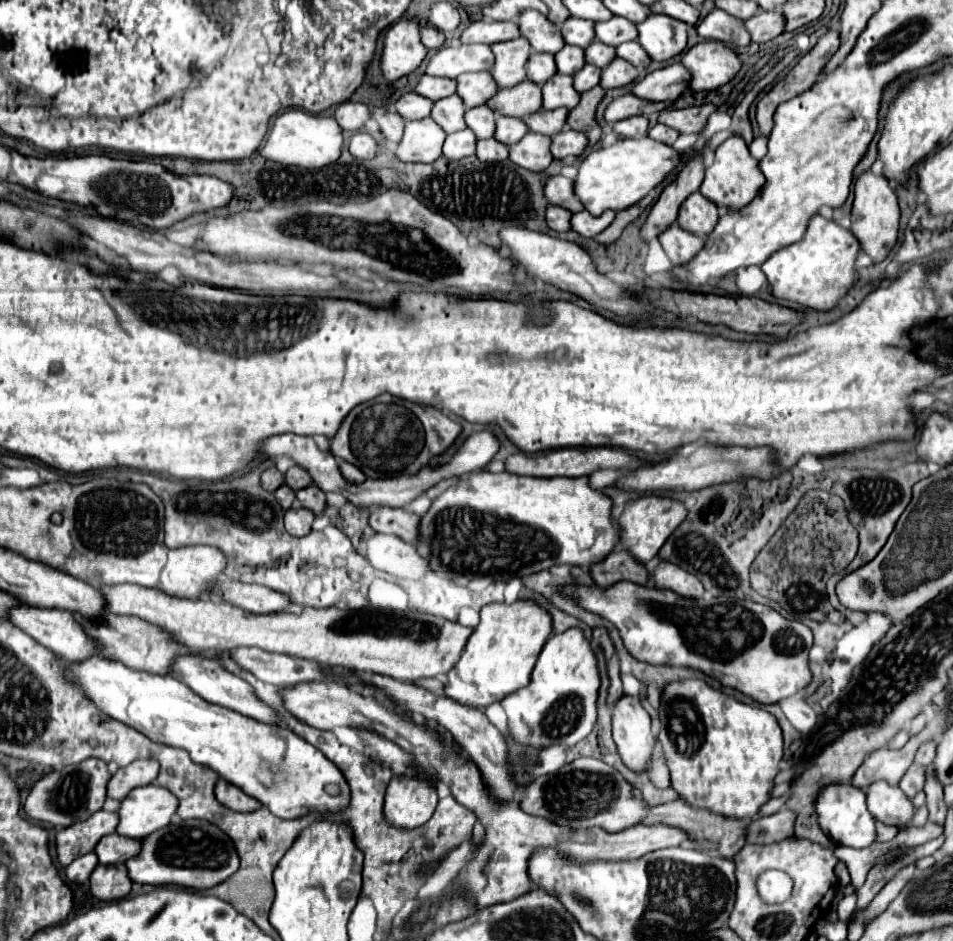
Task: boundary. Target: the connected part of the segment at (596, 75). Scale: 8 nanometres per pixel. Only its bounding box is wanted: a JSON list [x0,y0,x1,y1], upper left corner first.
[574,64,600,94]

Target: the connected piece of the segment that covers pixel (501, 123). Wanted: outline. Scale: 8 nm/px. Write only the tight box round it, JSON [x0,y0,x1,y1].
[494,116,528,146]

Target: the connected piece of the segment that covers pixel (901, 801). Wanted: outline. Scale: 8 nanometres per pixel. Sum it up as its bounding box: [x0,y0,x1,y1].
[866,782,914,826]

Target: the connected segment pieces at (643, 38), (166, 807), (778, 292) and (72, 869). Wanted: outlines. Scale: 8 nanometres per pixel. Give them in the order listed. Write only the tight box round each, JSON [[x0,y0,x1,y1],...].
[[636,14,688,62],[116,784,178,840],[762,214,860,312],[66,852,98,884]]

